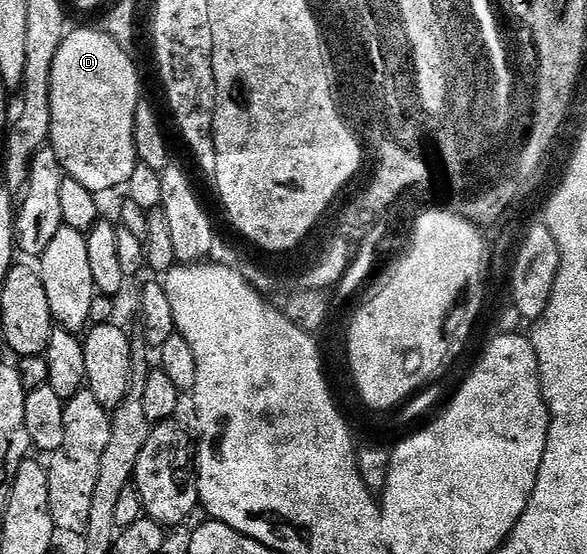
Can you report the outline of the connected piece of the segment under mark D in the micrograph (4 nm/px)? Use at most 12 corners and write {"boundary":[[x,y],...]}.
{"boundary":[[69,30],[50,69],[51,150],[93,193],[137,165],[133,56]]}

